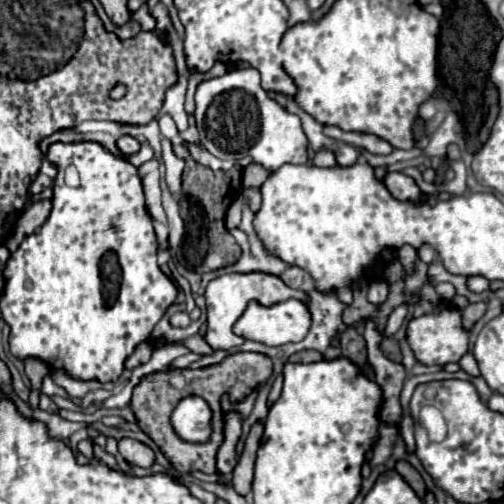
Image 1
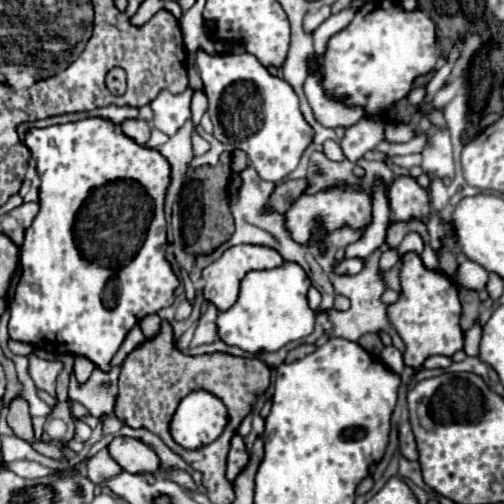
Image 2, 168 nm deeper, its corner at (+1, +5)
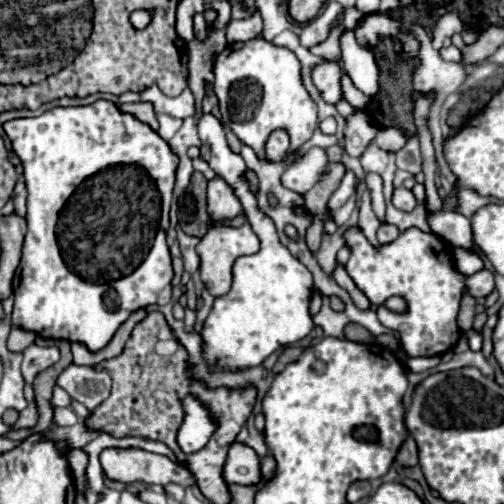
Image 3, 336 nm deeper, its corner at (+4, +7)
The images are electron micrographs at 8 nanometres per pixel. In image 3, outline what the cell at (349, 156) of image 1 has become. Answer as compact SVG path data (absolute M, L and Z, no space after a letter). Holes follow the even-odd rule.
M354 112L346 118L346 130L344 130L344 150L350 156L362 156L362 152L368 148L368 144L376 138L378 128L370 122L366 112Z

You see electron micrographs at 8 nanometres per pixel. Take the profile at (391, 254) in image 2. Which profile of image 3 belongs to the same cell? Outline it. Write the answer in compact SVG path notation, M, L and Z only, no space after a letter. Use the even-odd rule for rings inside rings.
M382 224L380 228L378 228L378 242L384 246L384 244L390 244L390 242L394 242L396 238L398 238L398 228L396 226L390 226L390 224Z

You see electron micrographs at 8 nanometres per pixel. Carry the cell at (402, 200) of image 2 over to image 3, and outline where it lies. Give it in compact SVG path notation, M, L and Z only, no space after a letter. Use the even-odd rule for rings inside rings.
M400 186L394 190L394 196L392 196L392 204L398 208L398 210L404 210L404 212L410 212L418 202L416 202L416 196L412 194L412 190Z

